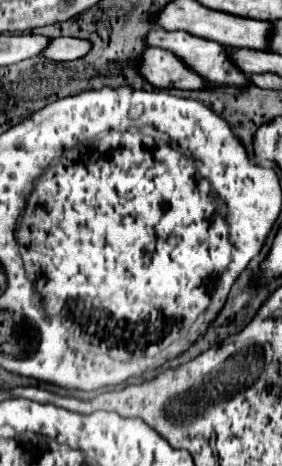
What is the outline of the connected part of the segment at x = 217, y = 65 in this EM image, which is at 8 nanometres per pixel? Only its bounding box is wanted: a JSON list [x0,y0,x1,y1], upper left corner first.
[147,29,249,87]

